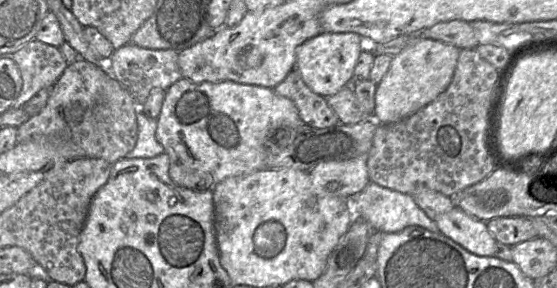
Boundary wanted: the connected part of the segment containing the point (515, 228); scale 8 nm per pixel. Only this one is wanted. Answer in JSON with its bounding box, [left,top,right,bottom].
[486,217,538,246]

